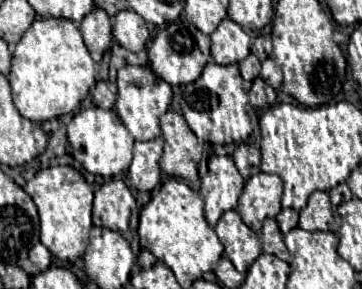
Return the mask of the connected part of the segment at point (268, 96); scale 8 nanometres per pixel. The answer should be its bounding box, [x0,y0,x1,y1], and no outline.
[249,77,277,109]

